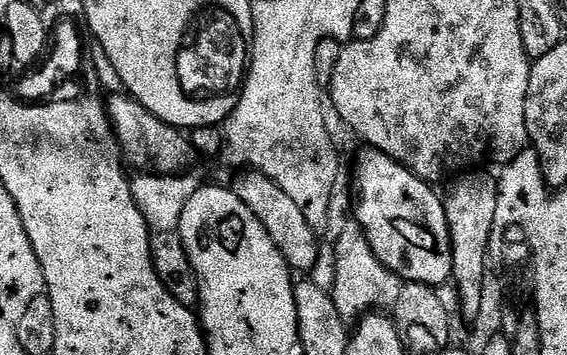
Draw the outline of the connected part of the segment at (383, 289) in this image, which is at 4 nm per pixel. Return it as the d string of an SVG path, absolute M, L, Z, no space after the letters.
M352 225L343 231L334 252L337 257L337 279L334 282L332 298L344 319L358 319L371 309L390 309L386 307L393 308L399 304L404 288L403 280L392 274L375 257L365 232L359 226Z

